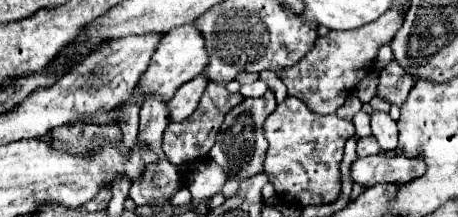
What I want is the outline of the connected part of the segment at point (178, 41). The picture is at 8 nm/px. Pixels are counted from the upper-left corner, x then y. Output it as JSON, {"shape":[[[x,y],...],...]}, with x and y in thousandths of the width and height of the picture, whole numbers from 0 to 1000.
{"shape":[[[428,106],[384,124],[349,180],[314,355],[306,355],[306,373],[297,392],[297,429],[310,438],[314,456],[319,447],[358,447],[362,465],[371,465],[380,447],[384,410],[393,392],[410,382],[419,355],[432,355],[450,300],[454,300],[454,244],[445,226],[445,171],[428,134]]]}

